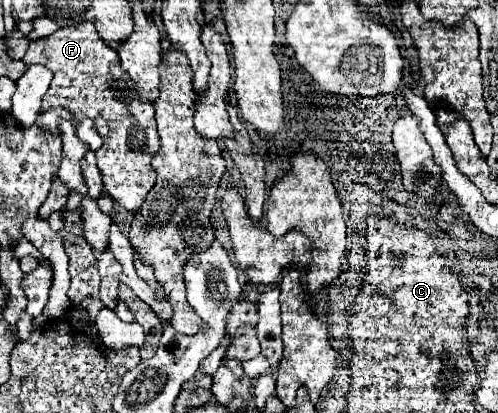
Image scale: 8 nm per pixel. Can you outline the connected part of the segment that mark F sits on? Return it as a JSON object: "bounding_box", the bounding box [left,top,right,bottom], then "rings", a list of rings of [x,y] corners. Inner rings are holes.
{"bounding_box":[24,21,160,211],"rings":[[[86,21],[76,27],[58,29],[50,37],[32,41],[24,55],[24,63],[40,63],[54,73],[52,85],[42,101],[42,111],[66,107],[76,117],[76,121],[84,121],[86,117],[106,119],[110,131],[106,137],[102,137],[102,147],[94,151],[104,189],[124,209],[138,211],[156,183],[156,173],[150,161],[160,149],[160,137],[156,133],[152,103],[146,103],[138,97],[130,75],[120,67],[118,53],[110,49],[98,37],[94,25]]]}

